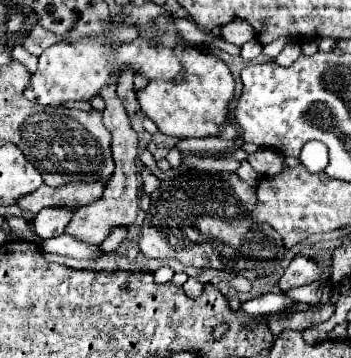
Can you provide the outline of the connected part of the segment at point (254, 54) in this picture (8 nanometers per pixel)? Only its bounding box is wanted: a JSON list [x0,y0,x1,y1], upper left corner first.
[241,39,263,62]

